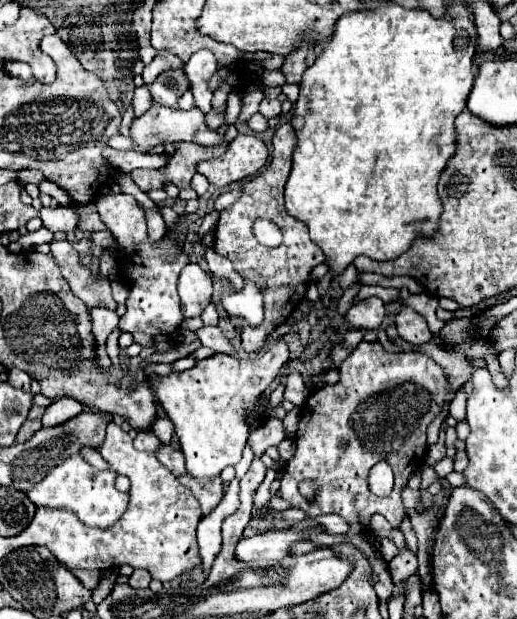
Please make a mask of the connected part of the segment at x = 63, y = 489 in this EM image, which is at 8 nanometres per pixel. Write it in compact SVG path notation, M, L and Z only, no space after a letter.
M74 454L72 458L64 460L60 466L56 466L34 490L28 490L26 496L30 502L34 502L36 508L56 508L56 510L68 510L78 516L78 520L92 528L110 528L114 526L128 506L128 494L118 492L114 486L116 472L112 470L94 470L80 454Z

